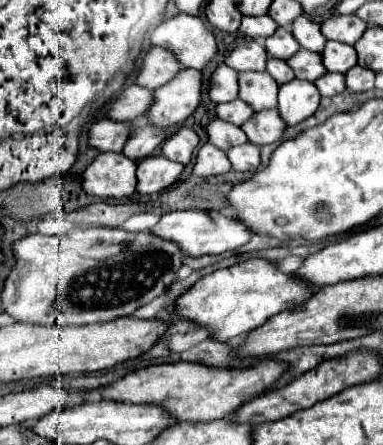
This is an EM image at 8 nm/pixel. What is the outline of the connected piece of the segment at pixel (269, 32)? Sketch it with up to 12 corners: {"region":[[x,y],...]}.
{"region":[[245,16],[239,32],[253,40],[273,36],[277,22],[269,16]]}

